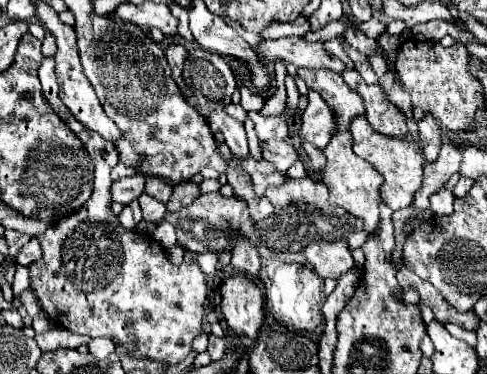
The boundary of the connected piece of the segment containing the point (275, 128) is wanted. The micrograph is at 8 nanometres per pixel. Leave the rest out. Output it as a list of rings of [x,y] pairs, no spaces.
[[[256,111],[250,113],[256,133],[260,141],[270,141],[270,139],[288,139],[288,125],[282,117],[262,117]]]

